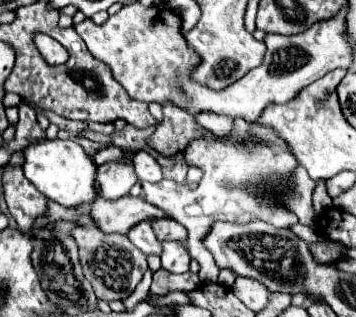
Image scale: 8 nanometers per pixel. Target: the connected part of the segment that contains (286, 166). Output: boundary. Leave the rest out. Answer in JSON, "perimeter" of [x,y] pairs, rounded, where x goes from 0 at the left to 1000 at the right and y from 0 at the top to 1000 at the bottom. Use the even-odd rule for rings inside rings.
{"perimeter":[[[663,375],[657,413],[635,445],[551,438],[517,476],[517,502],[528,508],[528,521],[562,527],[573,539],[573,558],[562,571],[562,584],[545,596],[545,609],[528,609],[522,584],[455,571],[455,577],[433,584],[438,596],[404,596],[399,621],[416,640],[478,672],[506,710],[522,716],[522,729],[528,729],[528,798],[534,798],[539,817],[551,817],[562,830],[556,874],[562,874],[567,899],[612,893],[618,849],[601,830],[596,798],[573,792],[573,773],[567,773],[579,735],[596,722],[596,710],[607,697],[640,697],[640,703],[747,697],[747,703],[758,703],[770,716],[792,716],[792,722],[815,722],[820,710],[837,703],[837,685],[826,672],[815,672],[803,653],[775,640],[770,621],[758,628],[758,621],[736,615],[742,603],[719,603],[725,615],[697,615],[691,603],[680,603],[680,590],[691,590],[719,558],[742,558],[742,565],[809,558],[815,546],[826,546],[826,533],[837,521],[831,495],[815,483],[803,451],[764,407],[730,401],[725,388],[697,388],[697,382]]]}

